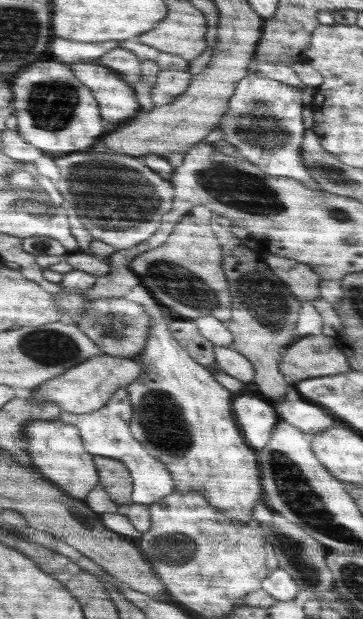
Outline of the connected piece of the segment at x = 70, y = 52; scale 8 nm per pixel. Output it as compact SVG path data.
M65 38L52 40L54 40L50 46L52 54L56 56L56 60L60 60L69 66L72 62L90 62L94 58L100 58L102 54L110 52L120 43L116 40L108 40L108 42L74 42Z

